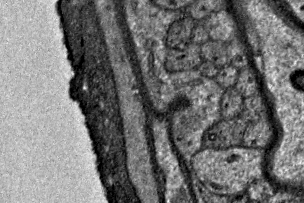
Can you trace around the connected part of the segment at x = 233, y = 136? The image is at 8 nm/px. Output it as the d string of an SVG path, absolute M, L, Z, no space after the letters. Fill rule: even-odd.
M241 116L220 119L204 135L204 147L228 148L242 144L249 122Z

